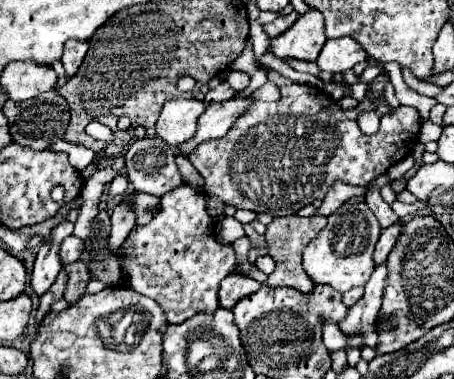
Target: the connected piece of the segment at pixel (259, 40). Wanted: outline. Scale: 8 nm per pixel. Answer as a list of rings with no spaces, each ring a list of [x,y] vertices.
[[[256,20],[250,22],[250,40],[252,40],[252,44],[254,44],[254,64],[260,66],[262,54],[270,48],[270,40],[268,40],[266,32],[262,30],[262,26],[260,26]]]

